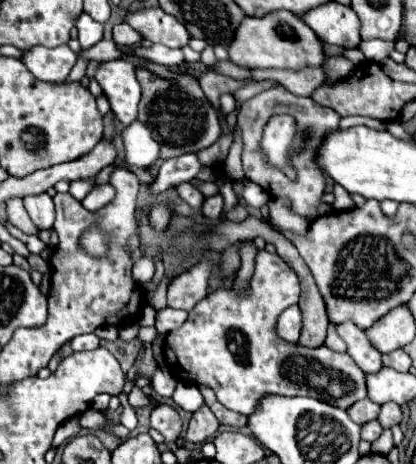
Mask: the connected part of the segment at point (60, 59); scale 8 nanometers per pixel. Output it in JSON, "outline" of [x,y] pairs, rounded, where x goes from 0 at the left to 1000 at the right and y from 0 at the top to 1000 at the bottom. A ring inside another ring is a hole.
{"outline":[[[163,99],[72,103],[53,112],[58,142],[101,177],[154,177],[183,134],[183,116]]]}

